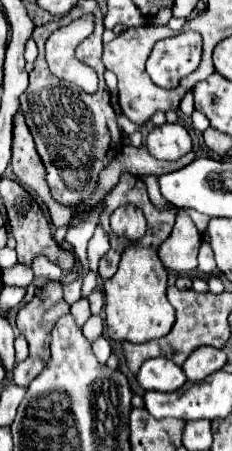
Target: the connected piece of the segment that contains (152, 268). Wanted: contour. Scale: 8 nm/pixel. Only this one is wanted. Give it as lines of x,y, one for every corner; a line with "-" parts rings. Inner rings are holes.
128,246
122,252
118,272
104,282
104,294
106,294
104,312
106,312
108,336
116,342
130,340
140,344
168,334
174,324
174,308
166,298
166,286
168,286
168,270
158,258
158,250

